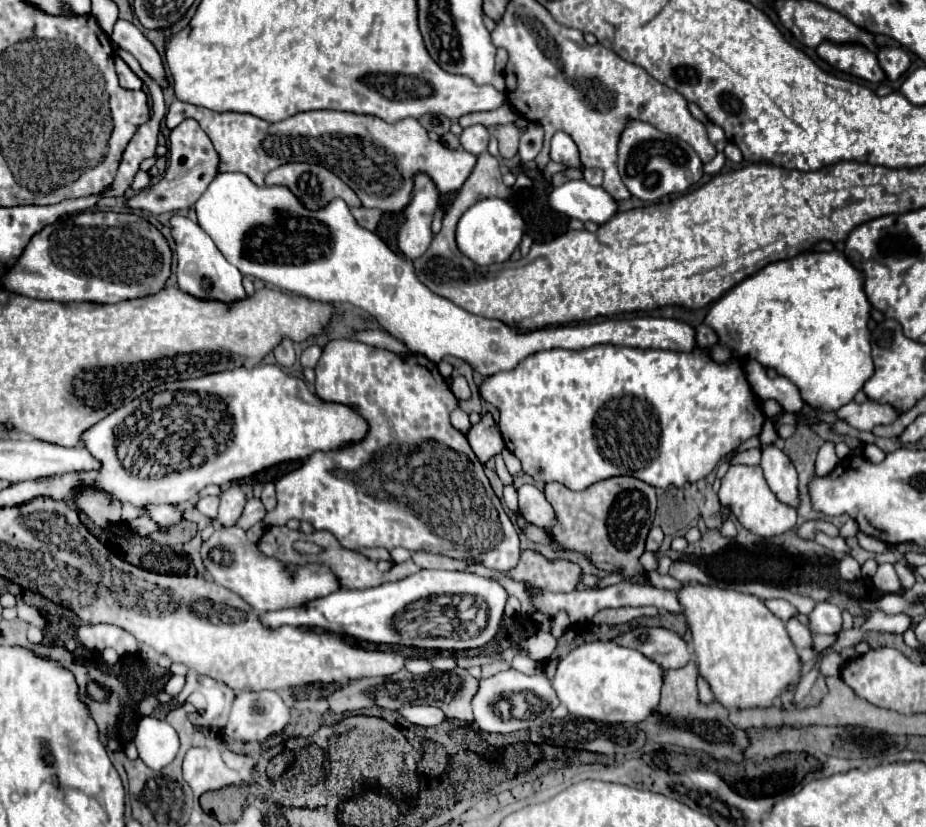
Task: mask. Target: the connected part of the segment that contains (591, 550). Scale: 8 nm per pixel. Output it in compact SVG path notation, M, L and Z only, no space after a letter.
M611 477L605 481L599 481L583 491L571 491L561 483L547 483L545 485L545 497L555 509L557 523L547 529L547 535L551 537L553 545L557 549L569 549L583 553L597 569L603 569L607 573L619 573L625 577L627 583L645 583L645 569L639 565L639 557L645 551L645 539L655 519L655 505L657 495L655 489L635 477Z

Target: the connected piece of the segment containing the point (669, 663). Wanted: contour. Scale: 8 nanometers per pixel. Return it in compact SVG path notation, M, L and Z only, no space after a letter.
M637 627L615 637L613 641L641 651L661 669L679 669L691 659L691 649L683 637L661 627Z

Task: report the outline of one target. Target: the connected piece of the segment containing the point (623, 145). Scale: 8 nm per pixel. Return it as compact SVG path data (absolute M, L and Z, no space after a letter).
M629 119L621 131L617 149L619 175L633 197L643 201L657 201L669 193L685 193L693 183L703 177L703 163L689 143L657 131L653 125Z

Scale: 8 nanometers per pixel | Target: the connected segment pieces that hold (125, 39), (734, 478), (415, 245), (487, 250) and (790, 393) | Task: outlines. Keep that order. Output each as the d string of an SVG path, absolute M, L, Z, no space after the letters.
M117 19L115 23L115 29L113 29L113 41L125 49L127 53L131 53L139 63L141 67L161 85L169 85L167 79L165 79L165 71L163 71L163 65L161 65L161 57L157 53L157 49L145 39L145 35L129 21L123 21L123 19Z
M733 465L721 479L721 505L729 505L733 509L733 515L739 519L739 523L761 537L775 537L785 531L796 528L796 509L781 503L773 491L767 487L763 471L759 465Z
M417 175L413 179L413 197L403 211L403 223L397 231L397 247L407 259L421 257L431 239L433 213L441 201L435 183L427 175Z
M481 199L461 215L461 219L457 223L455 239L457 239L459 251L465 257L469 257L471 261L475 261L477 265L503 263L511 257L511 253L521 243L523 227L525 227L525 223L523 223L519 211L509 201Z
M755 359L745 361L745 377L749 379L749 385L753 387L753 393L759 395L761 399L775 399L783 405L785 411L789 413L799 413L803 409L803 399L797 391L797 387L785 379L785 377L775 377L769 379L765 373L765 367L757 363Z

